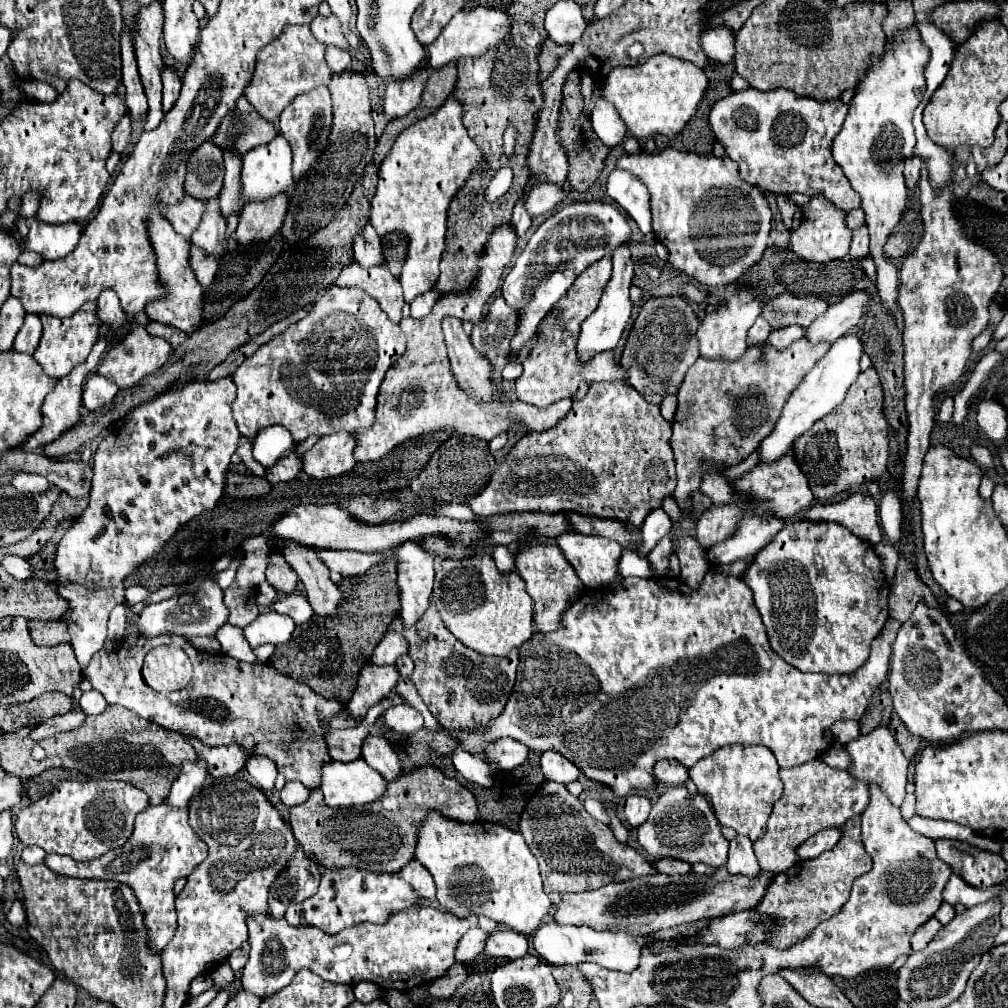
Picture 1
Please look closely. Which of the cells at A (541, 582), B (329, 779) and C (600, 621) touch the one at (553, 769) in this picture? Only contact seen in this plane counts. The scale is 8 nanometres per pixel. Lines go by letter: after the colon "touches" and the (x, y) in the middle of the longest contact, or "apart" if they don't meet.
A: apart
B: apart
C: touches (565, 757)

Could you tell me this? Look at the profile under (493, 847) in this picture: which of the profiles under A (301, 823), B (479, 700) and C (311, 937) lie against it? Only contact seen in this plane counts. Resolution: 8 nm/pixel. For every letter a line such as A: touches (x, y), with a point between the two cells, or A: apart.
A: touches (445, 817)
B: apart
C: touches (450, 912)

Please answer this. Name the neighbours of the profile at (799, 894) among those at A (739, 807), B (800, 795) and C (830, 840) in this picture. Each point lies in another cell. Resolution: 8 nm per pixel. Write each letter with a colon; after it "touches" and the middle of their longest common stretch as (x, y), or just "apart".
A: apart
B: touches (788, 869)
C: touches (827, 850)

